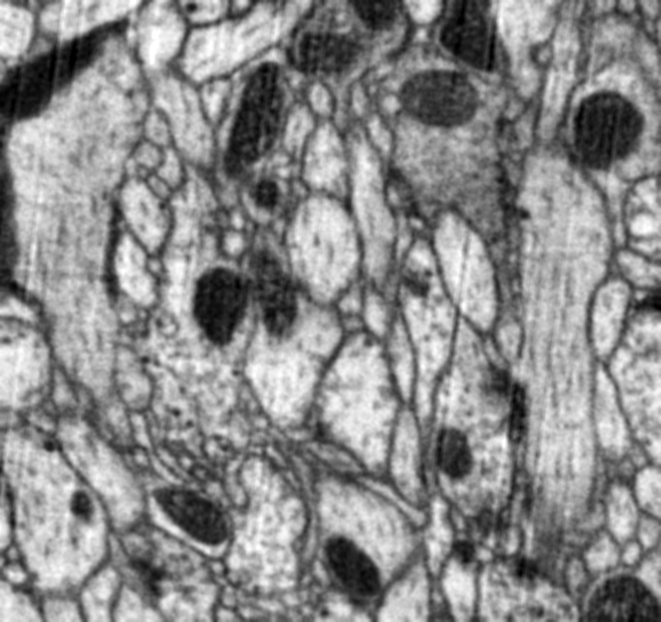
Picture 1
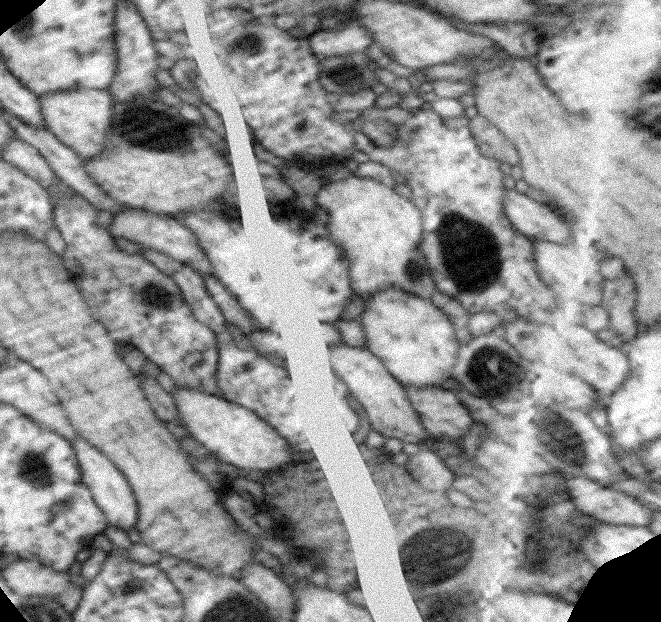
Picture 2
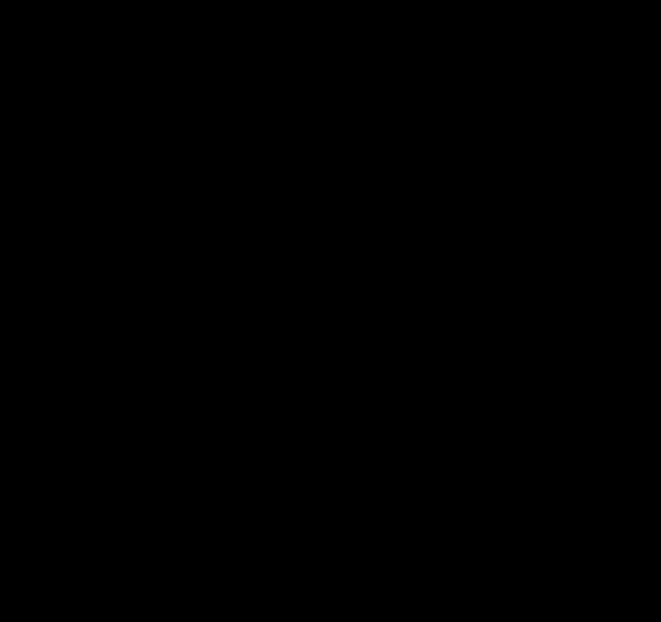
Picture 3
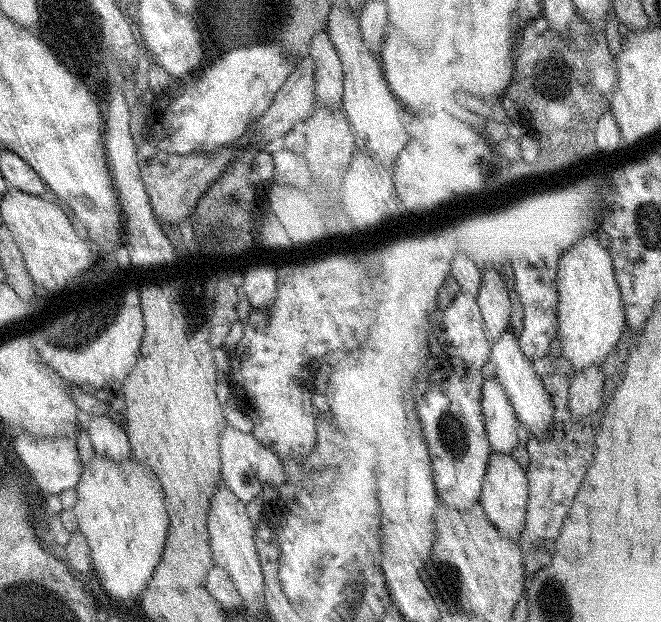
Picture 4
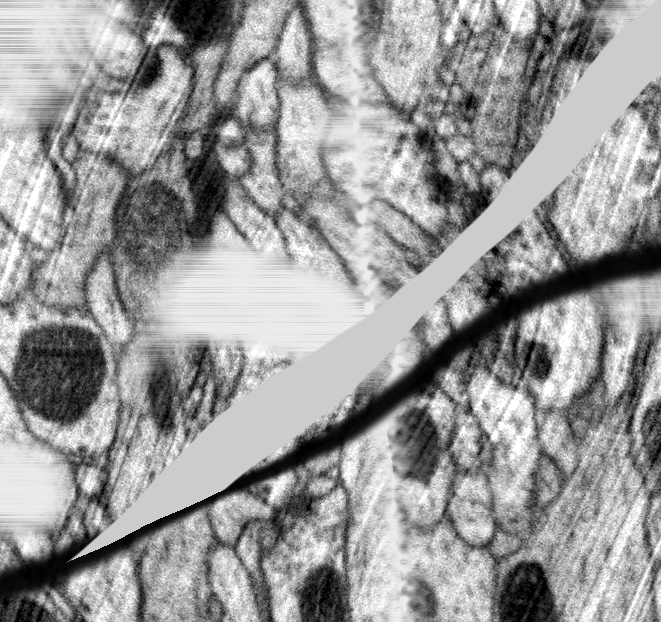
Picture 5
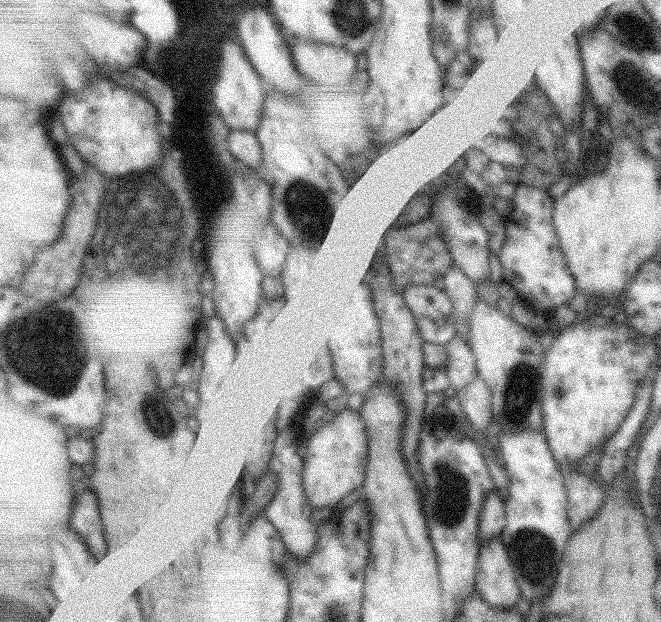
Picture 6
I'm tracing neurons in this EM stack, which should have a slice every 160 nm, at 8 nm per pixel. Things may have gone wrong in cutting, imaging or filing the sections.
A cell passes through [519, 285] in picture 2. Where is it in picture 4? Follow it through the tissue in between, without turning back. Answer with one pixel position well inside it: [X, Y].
[324, 299]

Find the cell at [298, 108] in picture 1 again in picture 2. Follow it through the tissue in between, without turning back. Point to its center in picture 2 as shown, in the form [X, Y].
[480, 410]

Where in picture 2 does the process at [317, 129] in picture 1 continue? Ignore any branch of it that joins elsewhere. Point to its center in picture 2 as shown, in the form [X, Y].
[443, 415]

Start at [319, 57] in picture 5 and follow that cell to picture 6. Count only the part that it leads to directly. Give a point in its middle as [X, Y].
[328, 67]

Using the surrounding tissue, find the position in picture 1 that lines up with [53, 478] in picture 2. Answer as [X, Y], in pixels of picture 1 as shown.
[643, 376]

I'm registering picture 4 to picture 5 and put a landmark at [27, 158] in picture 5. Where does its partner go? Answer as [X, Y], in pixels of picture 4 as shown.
[100, 166]

